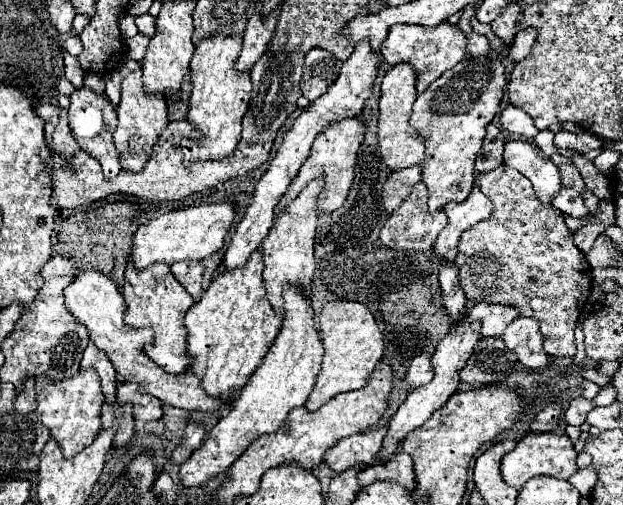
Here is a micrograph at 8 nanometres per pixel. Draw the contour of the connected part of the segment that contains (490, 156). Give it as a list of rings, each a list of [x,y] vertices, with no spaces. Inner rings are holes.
[[[489,125],[485,141],[483,141],[483,147],[481,147],[479,155],[477,155],[475,169],[479,173],[485,173],[485,171],[495,169],[499,163],[503,163],[503,159],[501,159],[503,147],[505,147],[505,139],[503,139],[501,129],[495,127],[495,125]]]

